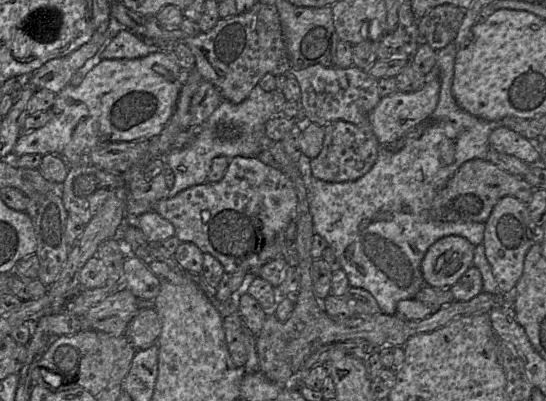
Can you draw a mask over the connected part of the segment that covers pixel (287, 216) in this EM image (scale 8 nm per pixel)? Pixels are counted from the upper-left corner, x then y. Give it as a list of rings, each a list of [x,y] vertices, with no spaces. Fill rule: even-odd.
[[[237,156],[229,160],[229,164],[225,175],[218,182],[208,183],[191,186],[185,190],[180,191],[172,198],[163,198],[157,201],[150,211],[154,211],[162,218],[167,220],[174,227],[174,236],[181,242],[192,243],[196,245],[202,253],[212,255],[217,259],[227,274],[236,272],[246,272],[247,276],[257,276],[260,268],[271,260],[280,257],[285,250],[285,230],[292,222],[296,222],[297,218],[297,204],[298,197],[293,182],[279,169],[263,163],[258,157],[242,157]]]

